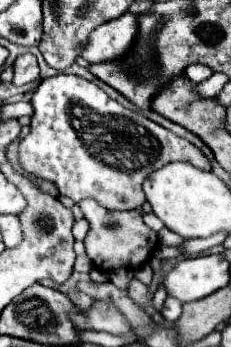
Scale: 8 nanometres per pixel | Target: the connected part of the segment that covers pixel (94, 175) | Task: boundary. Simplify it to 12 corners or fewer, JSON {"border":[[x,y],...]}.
{"border":[[58,74],[18,162],[74,202],[146,202],[154,168],[210,170],[194,144]]}

